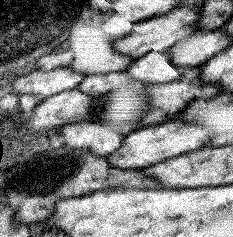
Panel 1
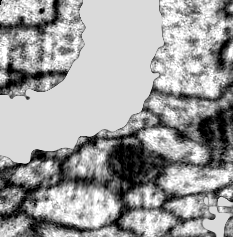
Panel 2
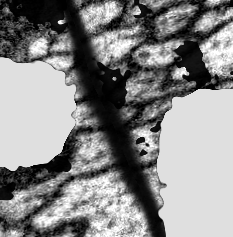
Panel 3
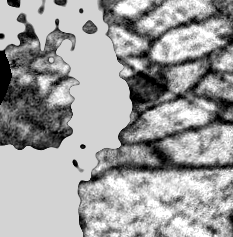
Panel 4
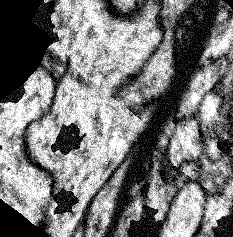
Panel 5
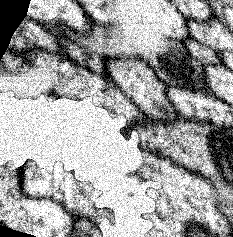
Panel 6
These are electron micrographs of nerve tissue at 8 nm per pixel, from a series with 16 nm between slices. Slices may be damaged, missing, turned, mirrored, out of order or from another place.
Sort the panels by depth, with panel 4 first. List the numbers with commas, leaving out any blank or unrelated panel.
4, 1, 2, 5, 6, 3

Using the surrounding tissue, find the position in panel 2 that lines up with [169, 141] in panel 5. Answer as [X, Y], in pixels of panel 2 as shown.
[141, 207]

